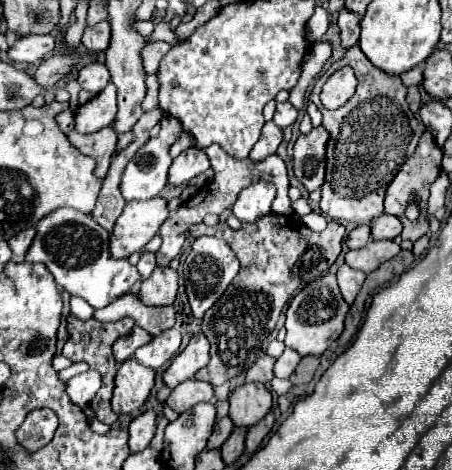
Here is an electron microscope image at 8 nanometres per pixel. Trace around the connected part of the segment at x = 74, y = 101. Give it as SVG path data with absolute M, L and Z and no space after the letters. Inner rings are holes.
M70 80L66 83L65 89L70 94L70 109L76 110L77 106L80 105L80 102L78 100L79 92L81 90L81 87L79 86L77 81Z

